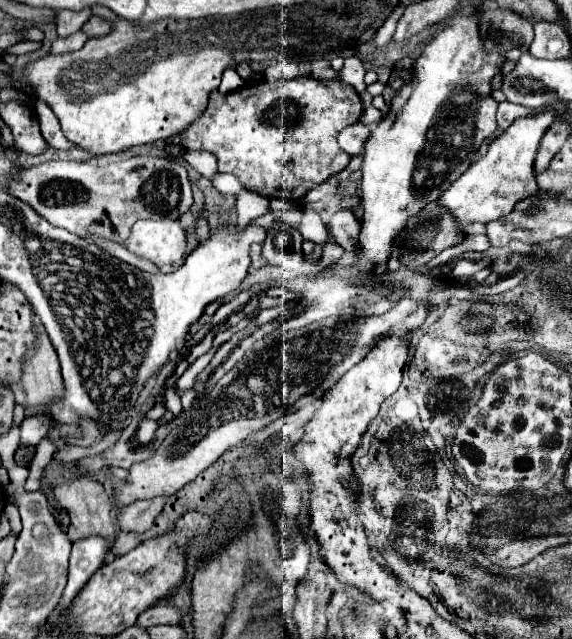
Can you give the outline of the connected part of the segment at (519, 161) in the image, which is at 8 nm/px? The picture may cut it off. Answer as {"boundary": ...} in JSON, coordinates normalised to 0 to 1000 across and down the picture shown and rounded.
{"boundary":[[[969,174],[944,177],[937,183],[902,186],[871,218],[857,224],[857,233],[846,243],[846,249],[822,258],[822,264],[769,305],[766,321],[780,324],[804,355],[815,355],[822,349],[850,352],[888,336],[906,315],[955,302],[944,299],[944,293],[937,290],[930,255],[941,224],[969,186]]]}

